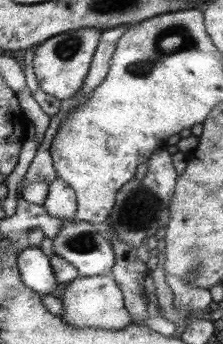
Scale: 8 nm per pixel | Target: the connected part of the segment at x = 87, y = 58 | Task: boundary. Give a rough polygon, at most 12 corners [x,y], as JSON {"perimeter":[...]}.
{"perimeter":[[102,31],[59,33],[38,45],[39,88],[60,101],[84,85]]}

